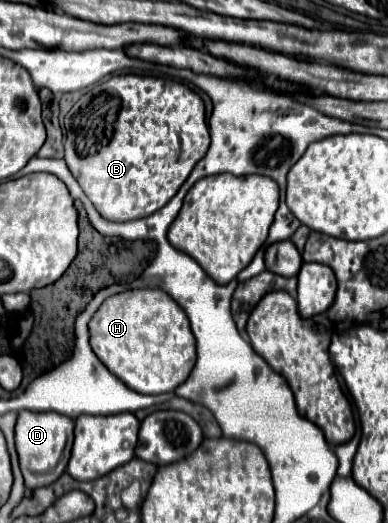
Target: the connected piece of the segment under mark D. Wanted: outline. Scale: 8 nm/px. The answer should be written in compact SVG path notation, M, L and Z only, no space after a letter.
M20 411L18 423L16 423L16 451L20 459L20 469L26 481L28 489L38 489L52 485L66 469L70 455L66 455L68 443L74 435L74 421L66 415L46 411L46 413L34 413L34 411Z

